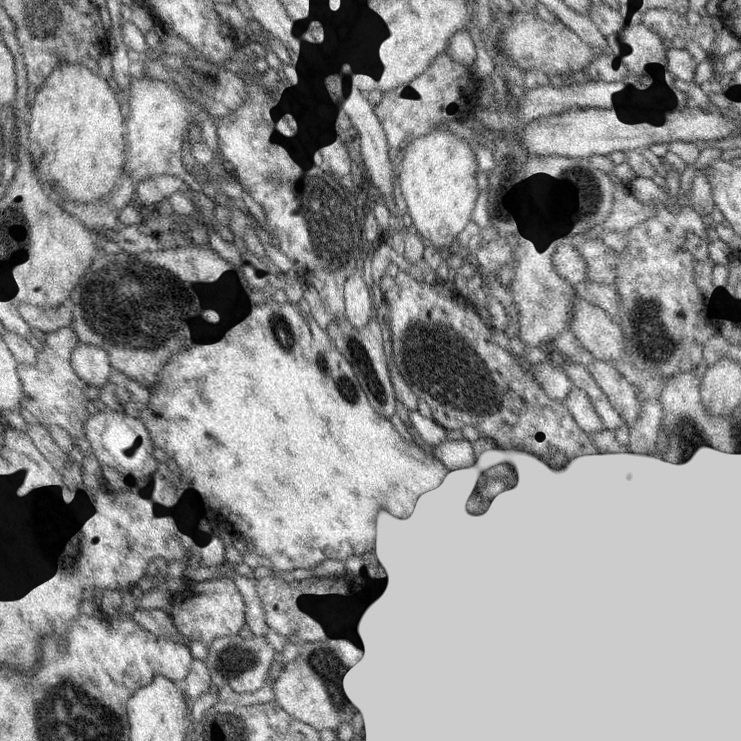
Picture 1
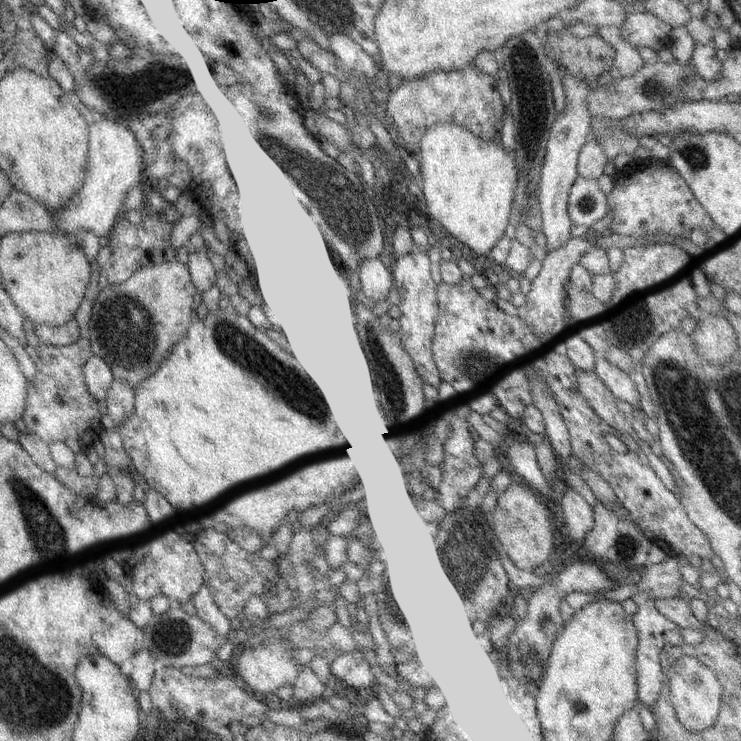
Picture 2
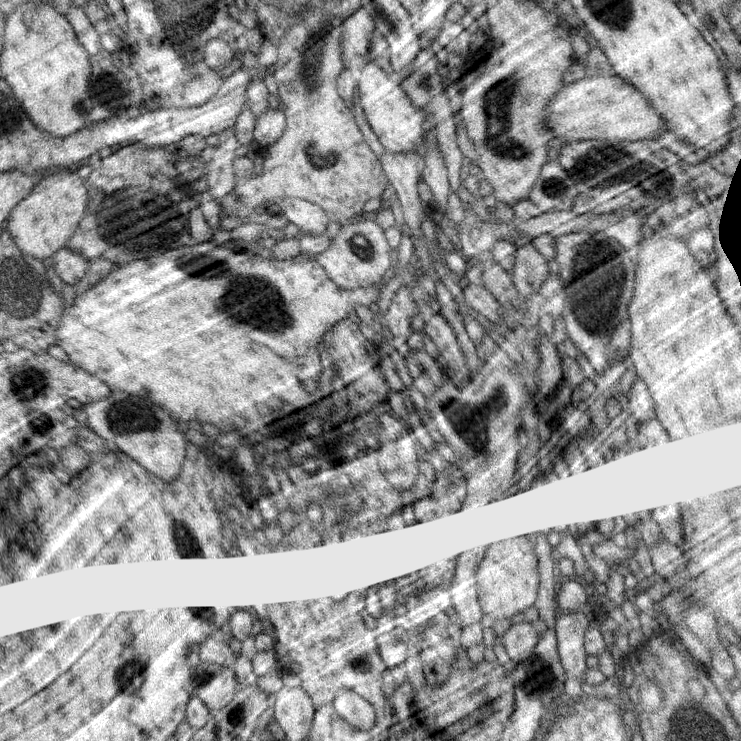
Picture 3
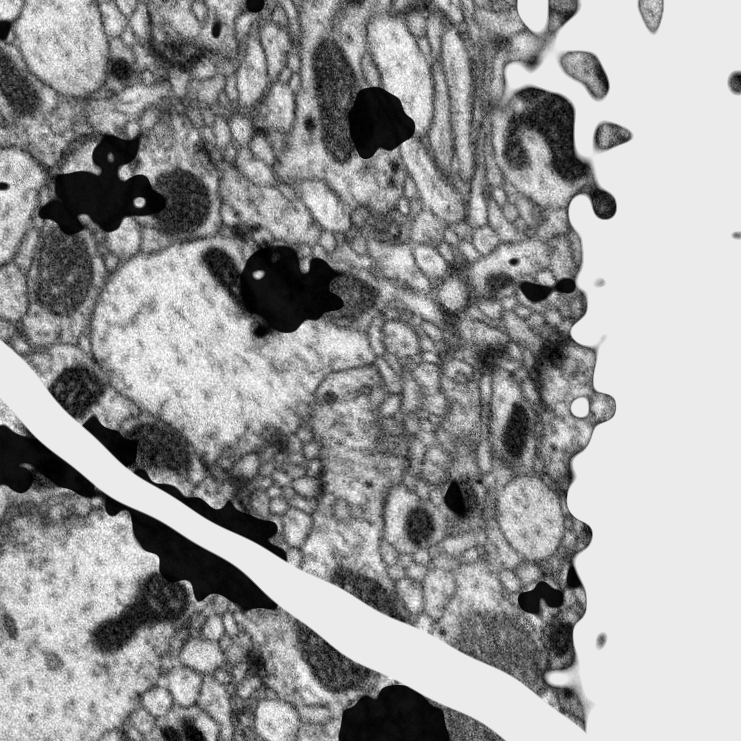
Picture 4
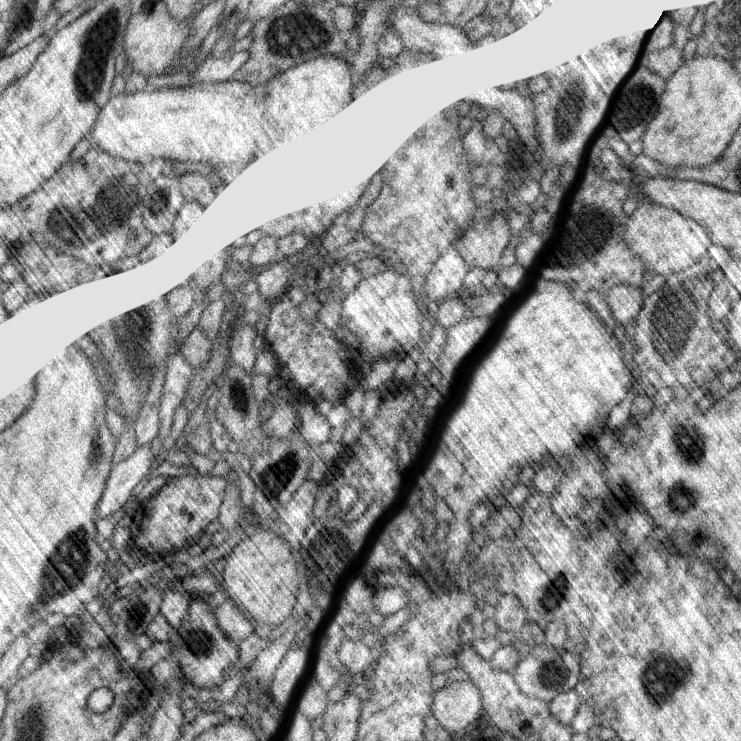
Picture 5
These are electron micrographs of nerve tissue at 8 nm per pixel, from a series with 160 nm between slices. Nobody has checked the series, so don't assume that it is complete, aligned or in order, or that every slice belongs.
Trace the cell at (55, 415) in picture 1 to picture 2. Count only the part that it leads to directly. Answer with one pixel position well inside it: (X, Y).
(59, 408)

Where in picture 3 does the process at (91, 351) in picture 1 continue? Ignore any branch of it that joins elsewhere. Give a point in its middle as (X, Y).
(69, 266)

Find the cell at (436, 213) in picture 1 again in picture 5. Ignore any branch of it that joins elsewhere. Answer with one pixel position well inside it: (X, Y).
(253, 137)

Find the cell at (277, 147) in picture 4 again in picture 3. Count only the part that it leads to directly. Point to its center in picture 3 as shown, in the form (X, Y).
(269, 127)

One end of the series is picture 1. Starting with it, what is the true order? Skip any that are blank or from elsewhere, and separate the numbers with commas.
1, 2, 5, 3, 4

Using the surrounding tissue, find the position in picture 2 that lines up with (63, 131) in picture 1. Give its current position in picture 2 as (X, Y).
(31, 159)

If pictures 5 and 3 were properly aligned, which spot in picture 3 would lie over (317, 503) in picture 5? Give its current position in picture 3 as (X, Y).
(456, 475)

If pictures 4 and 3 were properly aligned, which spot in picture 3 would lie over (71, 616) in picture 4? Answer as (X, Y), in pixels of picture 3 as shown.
(113, 643)

